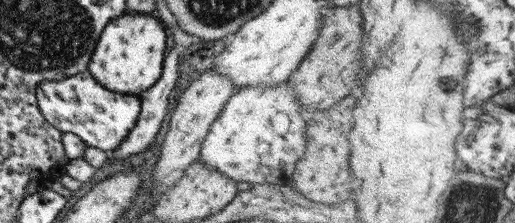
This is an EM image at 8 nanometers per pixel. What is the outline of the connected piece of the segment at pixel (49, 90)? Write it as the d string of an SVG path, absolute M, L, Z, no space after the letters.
M87 70L62 80L42 81L35 88L35 97L40 114L57 131L75 134L85 147L107 153L120 147L139 115L137 95L110 92L100 86Z

